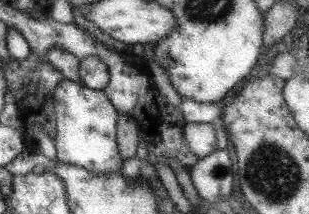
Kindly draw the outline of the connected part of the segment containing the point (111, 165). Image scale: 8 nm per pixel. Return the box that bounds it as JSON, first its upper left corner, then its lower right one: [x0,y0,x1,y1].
[53,79,123,174]

